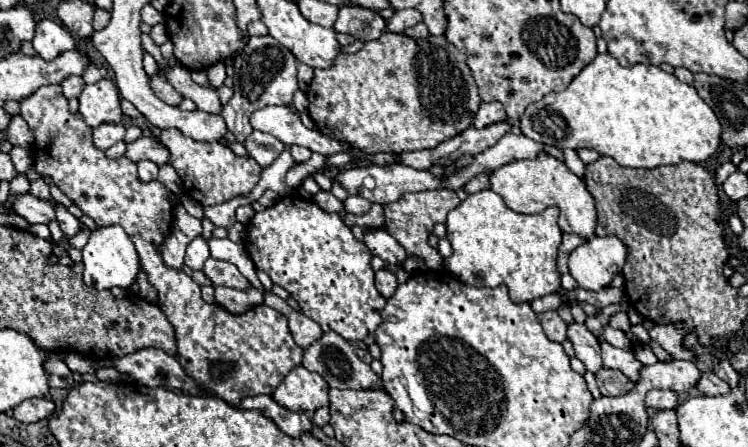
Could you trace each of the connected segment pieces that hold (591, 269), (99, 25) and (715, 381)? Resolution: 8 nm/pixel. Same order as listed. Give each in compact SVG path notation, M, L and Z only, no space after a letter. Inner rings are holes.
M592 237L570 253L570 275L582 289L600 291L622 273L628 249L618 237Z
M96 9L96 11L94 11L94 29L96 29L96 31L104 29L104 27L110 23L110 17L112 17L110 11L106 11L106 9Z
M704 371L696 383L696 389L704 395L720 395L720 393L728 393L730 385L724 383L720 377L716 377L712 371Z

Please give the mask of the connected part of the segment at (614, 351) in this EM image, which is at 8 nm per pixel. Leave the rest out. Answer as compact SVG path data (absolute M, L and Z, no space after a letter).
M604 341L604 343L600 345L600 355L602 355L602 365L604 365L604 367L620 369L630 381L636 381L642 363L634 357L632 351L618 349L618 347L614 347L614 345L610 345L610 343Z

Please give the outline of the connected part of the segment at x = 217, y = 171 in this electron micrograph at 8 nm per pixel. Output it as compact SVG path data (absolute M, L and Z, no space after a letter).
M164 129L160 135L160 141L170 151L170 157L172 157L170 163L182 179L184 193L190 195L200 205L218 205L234 197L248 195L260 181L262 167L250 155L240 157L218 141L212 141L212 143L196 141L182 135L178 129Z

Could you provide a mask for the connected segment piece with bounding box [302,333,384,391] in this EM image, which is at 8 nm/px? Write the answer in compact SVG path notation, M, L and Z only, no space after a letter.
M324 333L316 343L312 343L304 351L302 365L308 371L320 373L328 381L328 385L334 389L378 389L378 391L384 391L382 379L372 371L370 365L364 365L358 359L354 347L348 341L344 341L344 337L340 337L338 333Z

